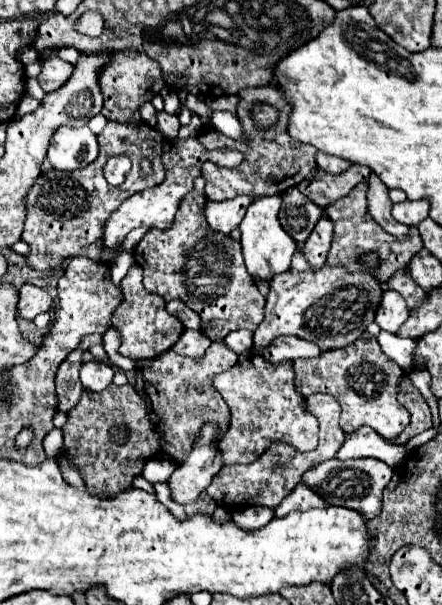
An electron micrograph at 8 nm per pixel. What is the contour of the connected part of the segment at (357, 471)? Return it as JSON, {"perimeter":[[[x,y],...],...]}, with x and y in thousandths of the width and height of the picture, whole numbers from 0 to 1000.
{"perimeter":[[[747,759],[738,765],[710,769],[683,785],[683,798],[692,798],[710,815],[719,815],[742,835],[769,835],[787,841],[814,845],[828,858],[846,858],[864,838],[864,815],[882,798],[891,775],[855,759]]]}

